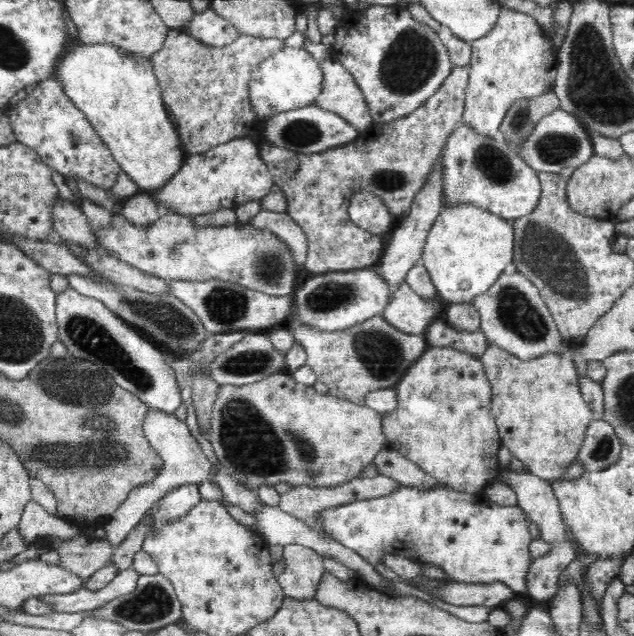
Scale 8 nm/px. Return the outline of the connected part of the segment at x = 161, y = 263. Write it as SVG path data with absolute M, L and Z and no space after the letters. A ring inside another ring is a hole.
M163 211L152 226L136 226L128 222L121 214L112 218L110 228L92 226L100 246L111 251L119 260L126 262L140 271L149 273L164 281L208 281L222 280L244 286L246 289L262 292L268 296L293 296L299 268L295 266L289 246L268 229L256 229L250 223L236 222L224 226L196 226L192 216Z

